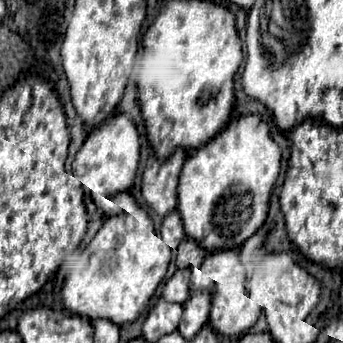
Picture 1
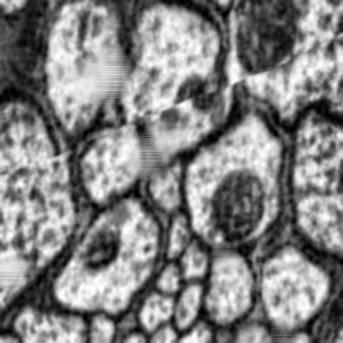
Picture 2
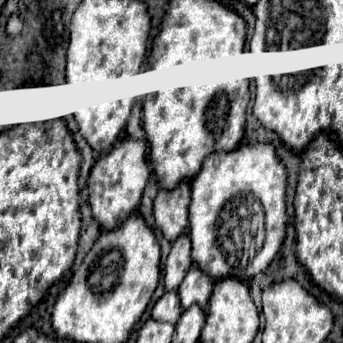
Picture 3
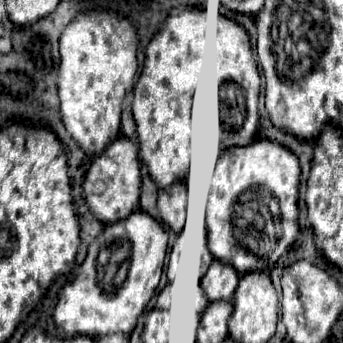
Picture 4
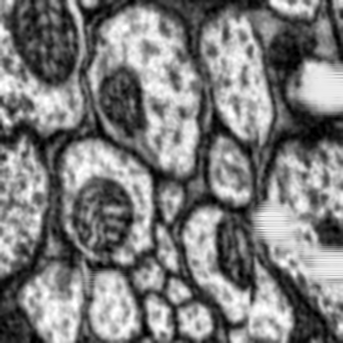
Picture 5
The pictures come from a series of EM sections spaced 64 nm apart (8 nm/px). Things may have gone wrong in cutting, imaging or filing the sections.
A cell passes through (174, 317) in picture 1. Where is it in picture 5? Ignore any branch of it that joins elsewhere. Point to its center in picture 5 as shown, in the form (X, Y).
(194, 322)

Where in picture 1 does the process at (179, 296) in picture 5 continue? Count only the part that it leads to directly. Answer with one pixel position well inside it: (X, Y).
(176, 290)

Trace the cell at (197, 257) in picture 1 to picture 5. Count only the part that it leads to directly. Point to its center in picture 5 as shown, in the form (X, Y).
(146, 276)

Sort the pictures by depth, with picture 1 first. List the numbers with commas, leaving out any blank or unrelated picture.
1, 2, 3, 4, 5

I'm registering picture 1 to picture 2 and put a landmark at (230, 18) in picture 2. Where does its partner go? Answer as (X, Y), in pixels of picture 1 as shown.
(251, 19)

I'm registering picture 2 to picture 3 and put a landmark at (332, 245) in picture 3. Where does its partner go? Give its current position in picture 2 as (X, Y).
(329, 217)

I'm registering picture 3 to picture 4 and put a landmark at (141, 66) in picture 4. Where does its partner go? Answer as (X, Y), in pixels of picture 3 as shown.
(148, 54)

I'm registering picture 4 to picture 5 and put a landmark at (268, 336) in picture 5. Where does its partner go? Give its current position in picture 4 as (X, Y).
(86, 334)

